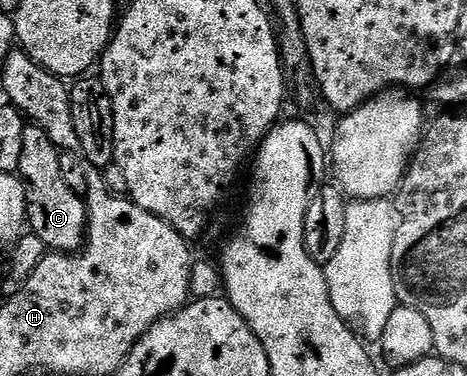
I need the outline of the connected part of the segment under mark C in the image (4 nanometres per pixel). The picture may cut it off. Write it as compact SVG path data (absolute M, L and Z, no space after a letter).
M27 125L24 152L20 152L18 174L27 192L26 221L28 230L50 252L77 252L86 241L86 204L83 195L72 192L60 176L59 151L36 125Z

